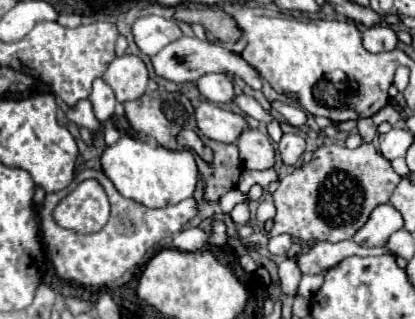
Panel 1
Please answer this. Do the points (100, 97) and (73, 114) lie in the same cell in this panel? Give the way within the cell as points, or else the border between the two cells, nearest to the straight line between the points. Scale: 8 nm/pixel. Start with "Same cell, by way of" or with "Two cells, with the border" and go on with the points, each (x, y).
Two cells, with the border (89, 98), (94, 113), (96, 114), (96, 117), (103, 124)

